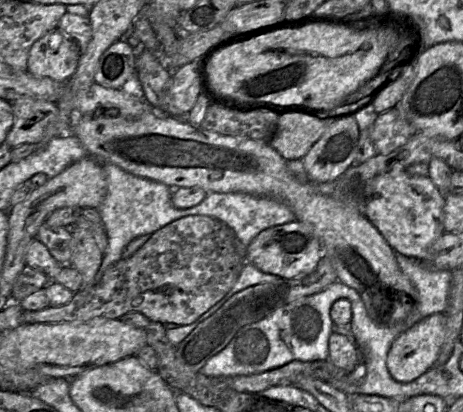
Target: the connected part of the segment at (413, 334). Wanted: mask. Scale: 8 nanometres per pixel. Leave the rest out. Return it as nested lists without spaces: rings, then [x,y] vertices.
[[[445,313],[427,316],[402,334],[392,343],[387,357],[387,368],[392,378],[400,383],[409,383],[431,369],[437,361],[446,333]]]

